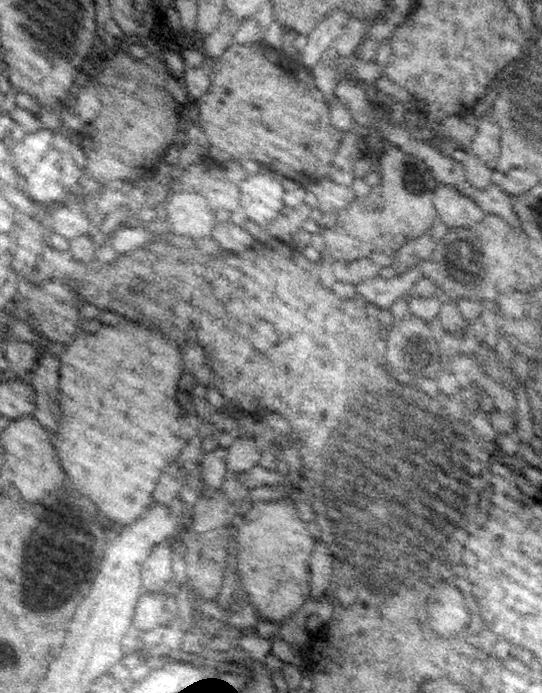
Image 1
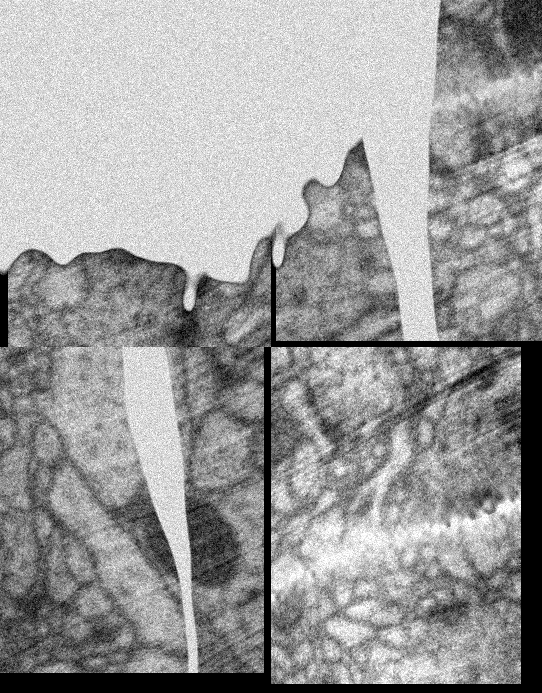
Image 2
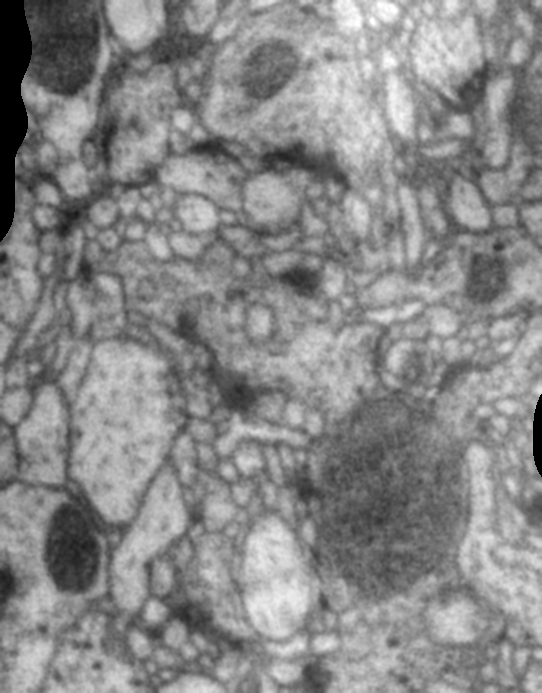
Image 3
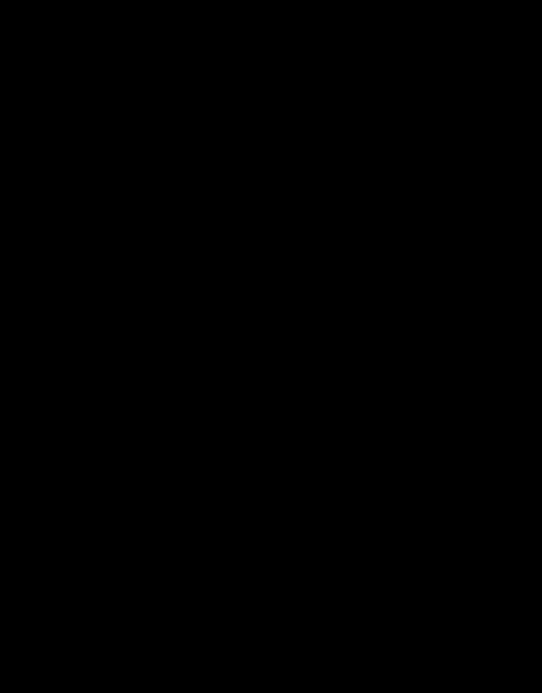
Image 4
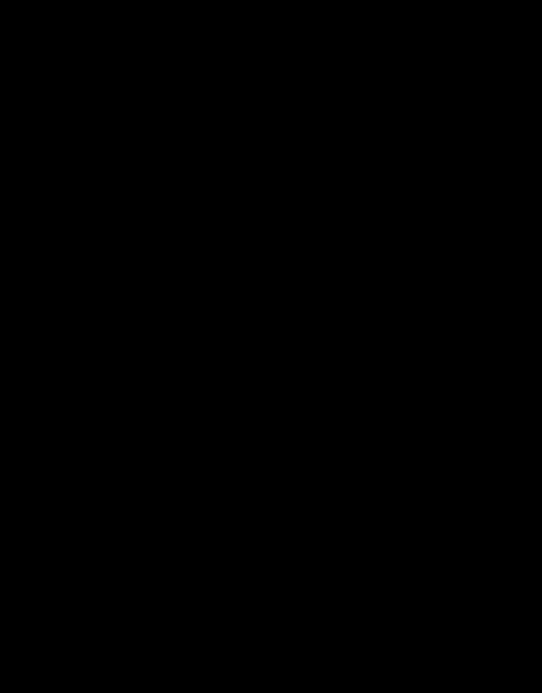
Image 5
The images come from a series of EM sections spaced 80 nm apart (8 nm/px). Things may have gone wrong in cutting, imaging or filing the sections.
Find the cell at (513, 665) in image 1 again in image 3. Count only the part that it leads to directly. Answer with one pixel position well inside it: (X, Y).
(541, 679)

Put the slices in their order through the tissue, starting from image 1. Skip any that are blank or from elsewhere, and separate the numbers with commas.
1, 2, 3

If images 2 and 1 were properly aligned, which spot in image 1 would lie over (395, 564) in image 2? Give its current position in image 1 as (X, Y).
(348, 229)

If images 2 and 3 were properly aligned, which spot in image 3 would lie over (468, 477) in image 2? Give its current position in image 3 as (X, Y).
(311, 127)

